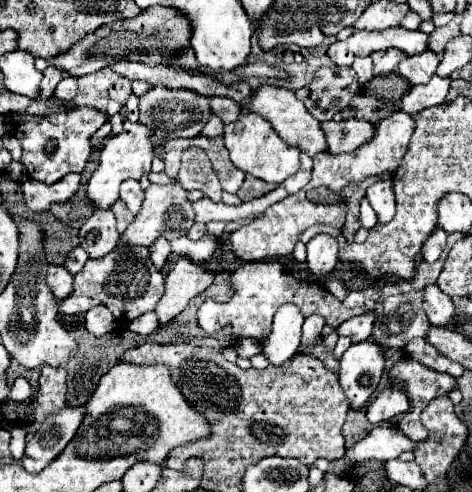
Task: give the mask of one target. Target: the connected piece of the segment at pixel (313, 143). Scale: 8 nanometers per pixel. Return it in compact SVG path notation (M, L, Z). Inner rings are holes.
M261 85L259 91L255 91L255 95L251 97L251 105L249 107L243 107L241 113L259 113L263 115L271 125L273 129L289 143L289 145L297 145L303 153L307 155L317 155L317 153L323 153L327 151L327 139L325 139L325 133L321 129L321 123L307 111L307 107L295 97L293 91L289 89L283 89L283 87L275 87L275 85Z

